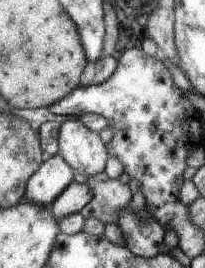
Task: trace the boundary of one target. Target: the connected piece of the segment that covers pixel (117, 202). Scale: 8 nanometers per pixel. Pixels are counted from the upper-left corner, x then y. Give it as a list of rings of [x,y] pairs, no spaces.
[[[105,172],[89,176],[86,184],[93,190],[93,196],[91,201],[81,208],[81,216],[85,219],[96,218],[103,224],[117,224],[117,210],[130,206],[135,190],[133,184],[124,184],[119,179],[113,180]]]

